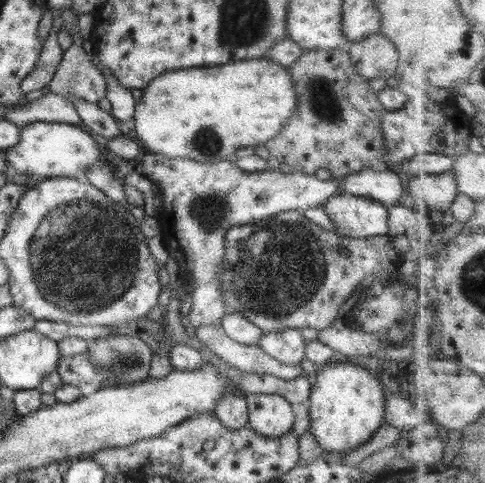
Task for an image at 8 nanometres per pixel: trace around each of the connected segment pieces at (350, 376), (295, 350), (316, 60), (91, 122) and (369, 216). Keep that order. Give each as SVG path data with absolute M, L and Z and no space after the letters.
M332 362L316 373L315 382L309 389L308 429L313 434L315 442L322 450L334 452L353 451L357 446L364 445L377 427L383 424L384 400L388 395L390 384L386 384L378 371L362 369L355 363Z
M285 329L278 333L262 333L256 346L281 364L295 365L305 358L305 340L298 329Z
M346 49L303 51L288 67L289 78L295 95L294 113L287 117L281 130L265 142L267 152L279 163L288 164L293 172L313 175L319 168L325 168L335 179L359 172L363 169L386 170L390 168L381 160L384 152L380 116L386 110L369 89L368 79L357 74L349 62Z
M69 97L68 100L73 105L84 129L90 134L106 139L121 135L114 118L101 110L97 103L87 102L79 97Z
M337 192L331 195L323 206L325 215L341 237L387 235L387 210L378 202Z

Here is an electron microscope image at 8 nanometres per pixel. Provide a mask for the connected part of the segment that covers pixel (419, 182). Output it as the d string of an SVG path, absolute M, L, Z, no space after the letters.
M455 173L436 175L419 175L405 179L406 202L412 204L429 204L439 206L449 212L451 202L459 194Z

